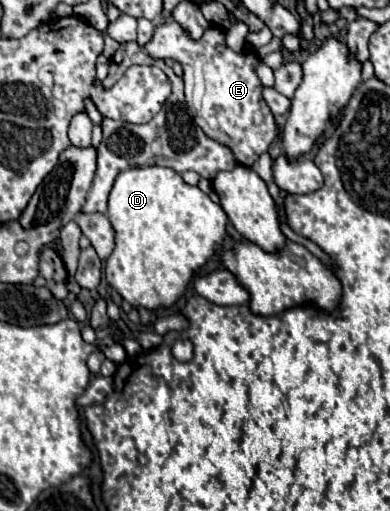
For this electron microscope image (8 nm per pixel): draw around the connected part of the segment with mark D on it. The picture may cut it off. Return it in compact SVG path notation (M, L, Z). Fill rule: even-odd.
M155 165L155 167L137 167L137 169L129 169L129 171L119 173L119 177L115 179L115 185L113 185L113 189L111 189L111 195L109 195L109 211L107 211L107 217L109 217L109 221L111 221L111 225L113 225L113 229L115 229L115 233L117 233L117 237L115 237L117 245L115 245L115 251L111 253L111 257L109 257L107 263L105 263L105 277L107 277L109 285L111 285L125 301L129 301L129 303L133 305L133 311L135 311L137 307L145 307L145 309L149 309L149 311L157 311L157 309L175 305L175 303L183 297L183 293L187 291L187 285L189 285L189 281L193 279L195 271L199 271L199 269L215 255L215 251L223 245L223 239L225 239L225 233L227 233L227 221L229 221L229 219L227 219L227 213L223 211L223 207L217 205L217 203L213 203L213 201L209 199L209 195L205 195L199 187L187 185L187 183L181 179L181 175L179 175L177 171L173 171L173 169L169 169L169 167L157 167L157 165Z

